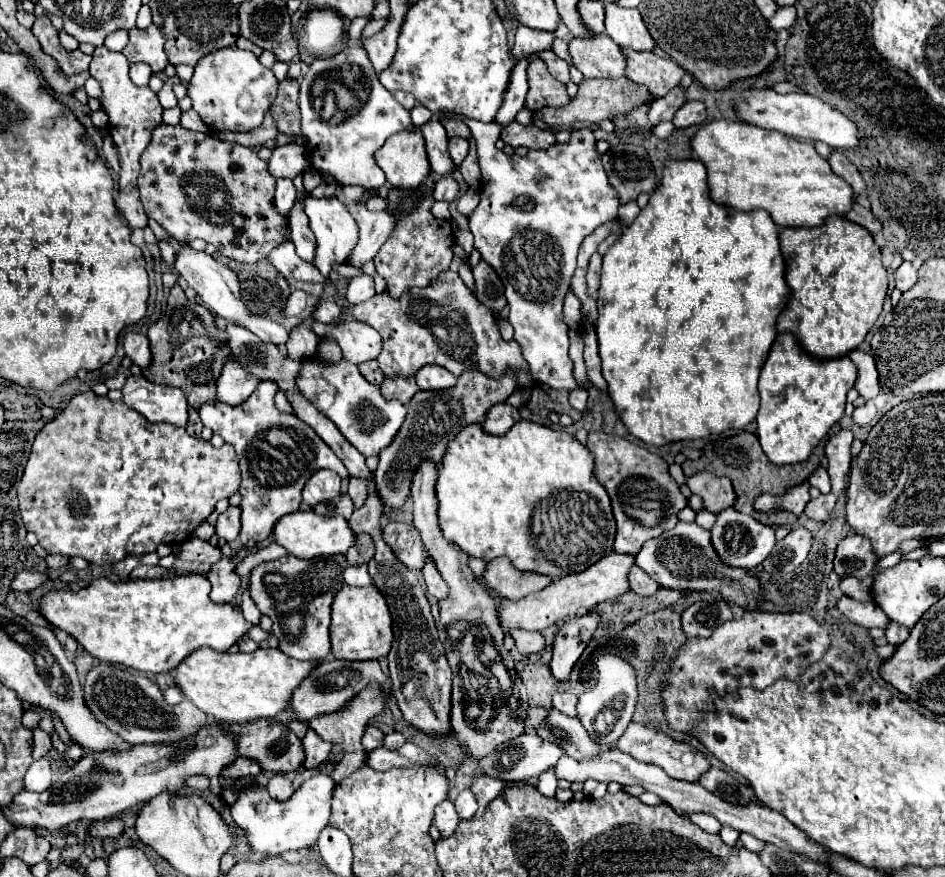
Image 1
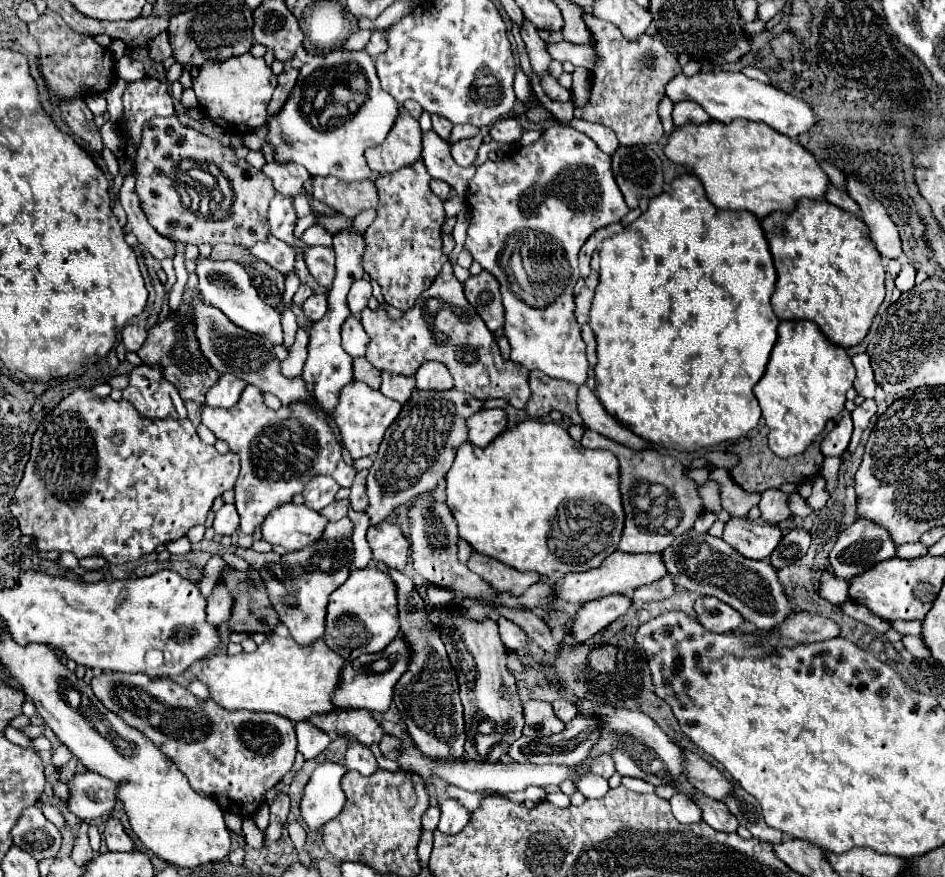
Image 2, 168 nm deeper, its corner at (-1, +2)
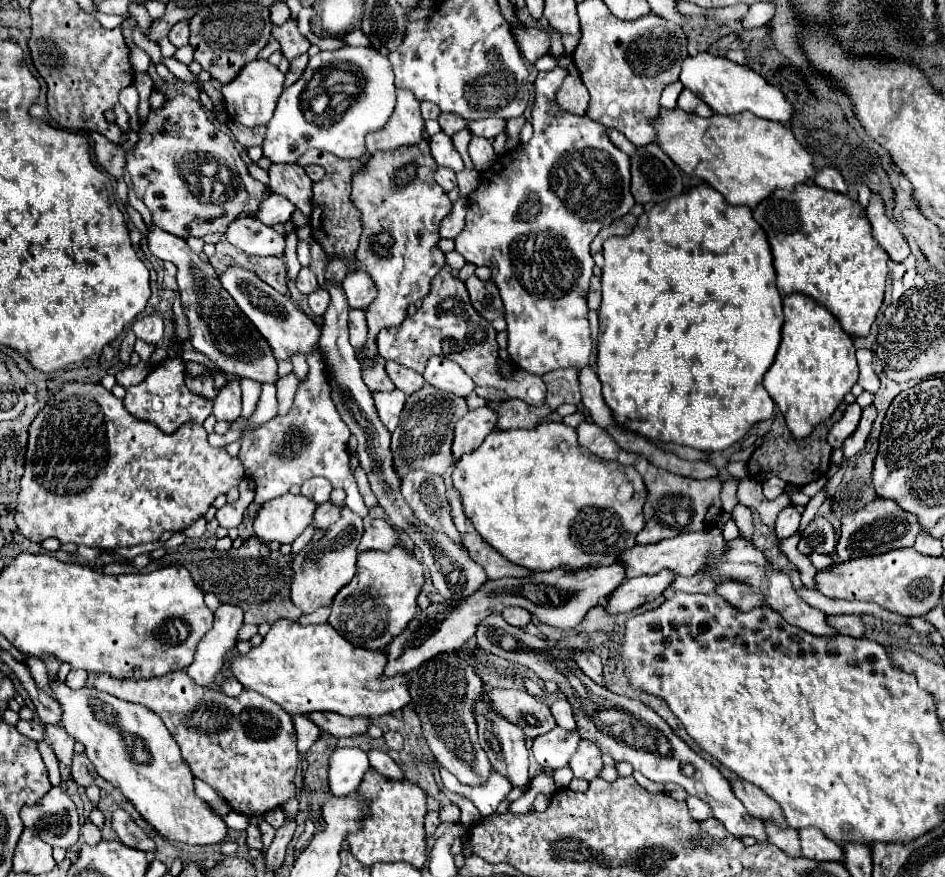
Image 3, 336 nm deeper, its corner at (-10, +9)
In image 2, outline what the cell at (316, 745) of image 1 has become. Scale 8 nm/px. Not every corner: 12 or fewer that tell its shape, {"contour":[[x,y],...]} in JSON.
{"contour":[[295,722],[297,750],[305,760],[331,742],[311,722]]}

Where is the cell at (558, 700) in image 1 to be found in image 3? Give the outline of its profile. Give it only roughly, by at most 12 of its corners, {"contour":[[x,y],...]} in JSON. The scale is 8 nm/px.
{"contour":[[566,699],[554,701],[550,709],[560,727],[574,731],[574,715]]}

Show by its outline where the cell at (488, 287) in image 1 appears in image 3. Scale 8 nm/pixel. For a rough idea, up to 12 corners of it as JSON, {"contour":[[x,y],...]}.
{"contour":[[466,279],[474,309],[496,331],[506,329],[502,299],[492,281]]}

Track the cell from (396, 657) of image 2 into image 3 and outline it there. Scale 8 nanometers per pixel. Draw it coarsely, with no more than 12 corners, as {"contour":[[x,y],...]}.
{"contour":[[622,565],[486,581],[432,603],[386,649],[384,677],[456,651],[490,611],[574,629]]}

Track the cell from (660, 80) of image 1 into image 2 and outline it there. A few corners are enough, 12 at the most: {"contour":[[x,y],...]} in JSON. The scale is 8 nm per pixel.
{"contour":[[583,12],[591,94],[575,118],[621,146],[659,142],[667,82],[681,72],[657,36],[627,40]]}

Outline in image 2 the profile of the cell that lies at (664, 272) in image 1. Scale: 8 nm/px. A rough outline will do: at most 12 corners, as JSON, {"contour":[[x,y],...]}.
{"contour":[[693,174],[601,244],[605,410],[697,452],[759,424],[779,318]]}

